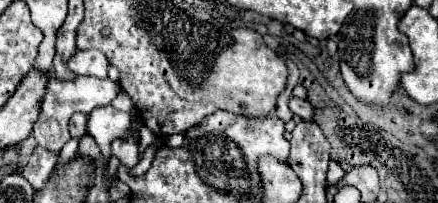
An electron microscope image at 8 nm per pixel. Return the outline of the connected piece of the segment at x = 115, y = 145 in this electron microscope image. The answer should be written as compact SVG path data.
M132 131L128 133L128 137L124 137L124 139L114 139L114 141L112 141L112 155L118 157L118 161L120 161L124 167L128 167L128 169L132 169L132 167L140 161L140 157L138 157L138 143L136 143L136 139L132 137Z

